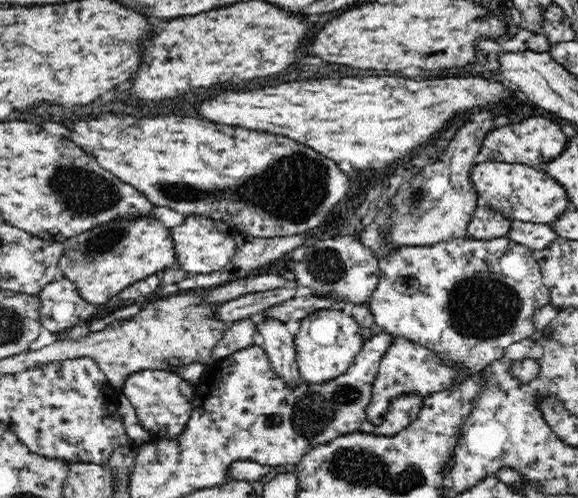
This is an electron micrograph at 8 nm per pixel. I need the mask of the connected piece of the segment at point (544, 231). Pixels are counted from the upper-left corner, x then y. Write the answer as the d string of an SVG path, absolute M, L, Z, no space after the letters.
M515 219L508 237L532 251L547 248L560 237L552 224L522 222Z

